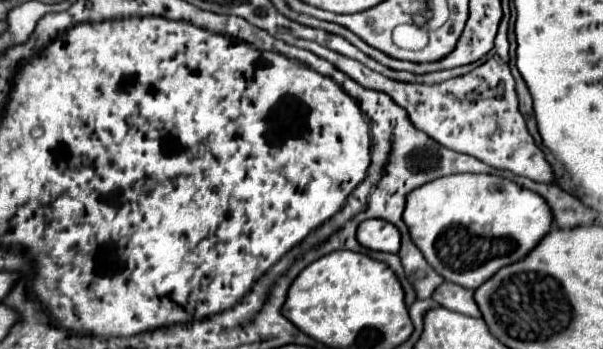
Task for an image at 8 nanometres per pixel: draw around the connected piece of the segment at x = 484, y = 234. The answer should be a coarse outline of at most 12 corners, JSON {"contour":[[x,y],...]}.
{"contour":[[492,174],[412,190],[404,222],[444,280],[476,290],[552,228]]}

